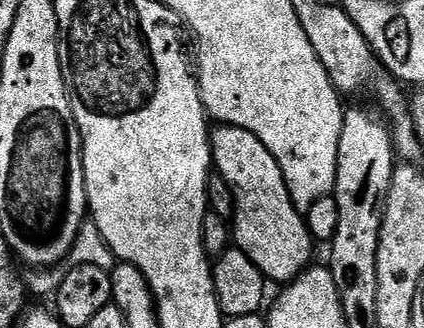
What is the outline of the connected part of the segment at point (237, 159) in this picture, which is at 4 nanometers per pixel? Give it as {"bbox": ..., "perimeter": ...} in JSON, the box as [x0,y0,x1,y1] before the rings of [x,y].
{"bbox":[211,125,313,285],"perimeter":[[[219,125],[216,128],[211,131],[211,161],[235,198],[234,246],[245,253],[257,269],[261,269],[264,279],[272,284],[286,285],[307,270],[312,262],[313,240],[304,212],[299,211],[289,197],[281,165],[277,165],[273,153],[269,153],[253,133],[241,125]]]}

